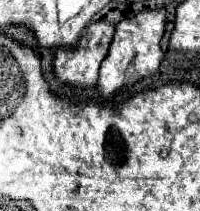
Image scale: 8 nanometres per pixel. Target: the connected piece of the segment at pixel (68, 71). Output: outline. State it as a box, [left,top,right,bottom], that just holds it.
[53,20,115,86]

